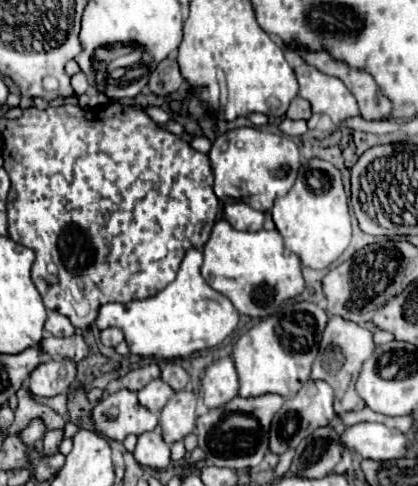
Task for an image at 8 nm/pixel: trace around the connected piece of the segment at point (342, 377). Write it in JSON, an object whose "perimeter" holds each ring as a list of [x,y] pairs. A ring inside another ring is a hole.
{"perimeter":[[[333,316],[329,320],[329,324],[323,332],[321,346],[319,346],[319,356],[313,364],[311,378],[313,380],[325,380],[335,390],[335,412],[337,414],[363,408],[363,400],[353,392],[353,380],[357,378],[363,360],[369,358],[373,348],[375,348],[375,344],[371,342],[371,334],[363,326],[341,320],[339,316]]]}

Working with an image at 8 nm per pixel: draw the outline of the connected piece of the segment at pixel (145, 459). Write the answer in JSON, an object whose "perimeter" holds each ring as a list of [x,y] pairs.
{"perimeter":[[[159,428],[139,436],[133,456],[141,466],[149,466],[153,470],[165,470],[171,462],[169,460],[169,446],[163,442]]]}

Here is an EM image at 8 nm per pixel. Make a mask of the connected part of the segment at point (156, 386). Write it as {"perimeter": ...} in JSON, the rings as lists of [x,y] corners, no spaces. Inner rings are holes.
{"perimeter":[[[161,378],[149,382],[145,388],[137,392],[139,402],[153,414],[159,414],[171,396],[173,396],[173,390]]]}

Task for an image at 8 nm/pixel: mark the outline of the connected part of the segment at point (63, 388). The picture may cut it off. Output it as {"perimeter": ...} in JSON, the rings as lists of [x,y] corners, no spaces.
{"perimeter":[[[43,362],[29,376],[29,392],[37,398],[51,398],[67,392],[69,384],[75,380],[75,362]]]}

